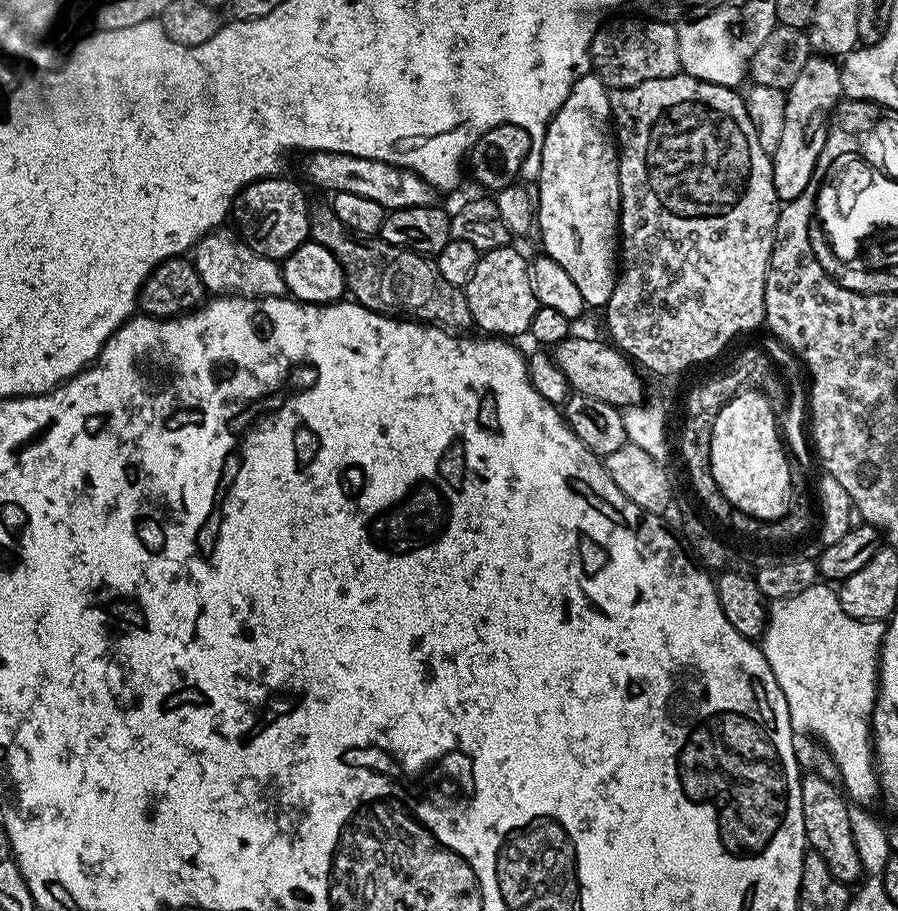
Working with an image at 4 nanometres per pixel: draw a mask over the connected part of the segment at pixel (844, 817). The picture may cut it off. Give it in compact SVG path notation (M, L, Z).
M817 774L805 775L800 785L802 786L802 822L807 847L822 854L822 858L826 858L826 866L830 866L830 874L834 874L834 878L838 878L843 884L855 885L861 879L864 867L858 858L854 838L850 834L849 801L833 781Z

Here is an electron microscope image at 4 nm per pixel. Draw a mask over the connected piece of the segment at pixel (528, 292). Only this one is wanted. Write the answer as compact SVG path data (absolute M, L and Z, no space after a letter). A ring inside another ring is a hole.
M512 247L495 248L483 253L466 285L473 325L484 331L481 333L491 334L496 338L523 337L538 307L528 273L529 261L524 261L523 254Z

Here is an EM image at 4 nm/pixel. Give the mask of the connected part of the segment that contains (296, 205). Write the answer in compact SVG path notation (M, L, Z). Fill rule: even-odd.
M279 175L256 180L246 185L234 198L230 213L235 231L250 250L277 262L283 262L298 246L309 243L308 213L310 203L304 192L292 180L280 180Z

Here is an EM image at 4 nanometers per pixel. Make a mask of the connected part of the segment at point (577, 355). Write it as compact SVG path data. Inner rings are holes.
M580 336L577 340L569 338L555 345L554 359L558 362L562 374L566 374L569 389L581 396L598 398L616 408L627 410L641 399L639 396L644 392L637 365L611 343L603 344L602 341L591 340L588 336Z

